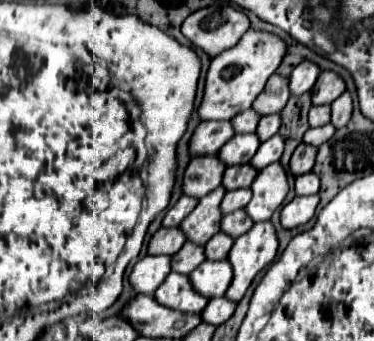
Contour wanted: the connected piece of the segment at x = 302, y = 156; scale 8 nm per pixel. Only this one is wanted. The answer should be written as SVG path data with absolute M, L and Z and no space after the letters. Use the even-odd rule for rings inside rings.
M301 143L295 149L293 157L291 157L291 171L293 171L293 175L309 173L313 169L313 165L315 165L315 157L317 157L317 147Z

